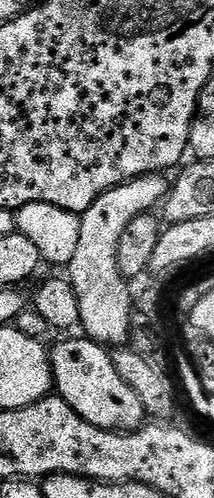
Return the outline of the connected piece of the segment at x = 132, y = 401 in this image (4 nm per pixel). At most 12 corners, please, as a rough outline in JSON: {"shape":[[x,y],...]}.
{"shape":[[64,340],[50,352],[58,395],[107,432],[144,427],[142,398],[109,349]]}

